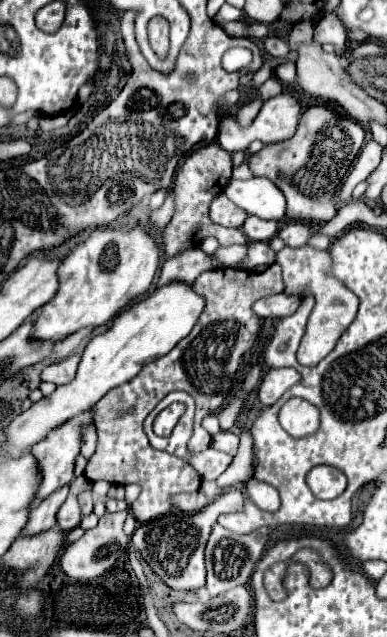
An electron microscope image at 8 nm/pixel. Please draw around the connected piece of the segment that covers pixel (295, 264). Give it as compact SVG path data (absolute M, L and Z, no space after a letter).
M286 246L276 254L276 262L280 264L282 276L284 276L284 284L286 284L284 294L298 294L298 296L302 294L304 296L308 292L316 298L314 310L308 320L306 334L298 348L298 362L304 366L316 366L326 354L332 352L338 338L346 332L346 328L356 318L358 298L352 292L348 292L342 282L328 276L330 254L326 250L314 250L310 246L302 246L302 248Z

